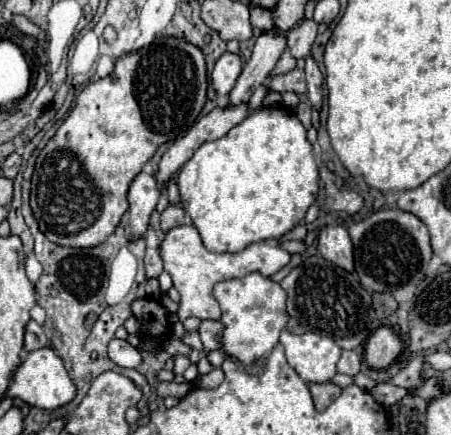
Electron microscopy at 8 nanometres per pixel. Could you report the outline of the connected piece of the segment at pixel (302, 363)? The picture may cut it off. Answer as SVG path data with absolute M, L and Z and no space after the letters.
M282 332L280 344L286 350L288 364L304 382L328 382L336 374L342 348L334 340L318 334L292 334Z

